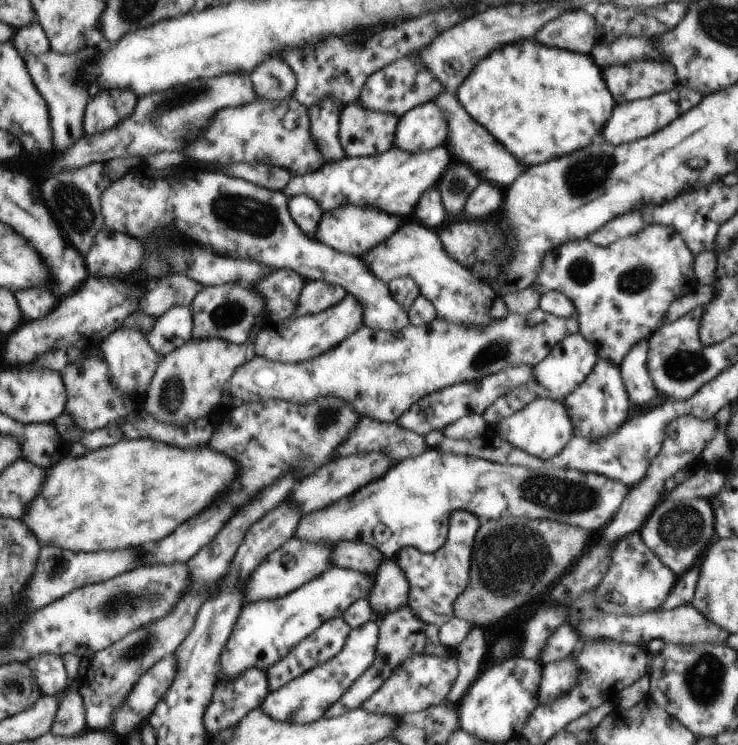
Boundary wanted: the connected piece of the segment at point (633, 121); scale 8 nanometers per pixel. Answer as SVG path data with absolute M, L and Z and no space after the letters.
M678 84L676 88L672 88L668 92L662 92L660 96L652 96L648 100L634 100L632 104L620 104L615 108L616 112L612 112L612 120L608 120L608 128L604 128L604 140L608 144L626 144L626 142L630 144L634 140L650 136L650 134L662 130L664 126L668 126L678 116L686 114L700 100L702 100L700 92Z

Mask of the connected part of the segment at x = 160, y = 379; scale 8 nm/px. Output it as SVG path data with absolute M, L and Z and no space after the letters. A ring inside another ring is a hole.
M215 337L188 340L171 354L162 357L156 377L146 393L145 409L168 426L187 426L206 416L224 396L224 388L236 370L255 358L252 343L236 345Z

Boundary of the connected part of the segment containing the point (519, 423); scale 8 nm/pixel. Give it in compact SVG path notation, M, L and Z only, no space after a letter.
M548 398L536 399L520 412L502 420L498 424L498 432L516 448L524 448L528 455L536 456L540 463L545 463L557 456L575 436L563 401Z

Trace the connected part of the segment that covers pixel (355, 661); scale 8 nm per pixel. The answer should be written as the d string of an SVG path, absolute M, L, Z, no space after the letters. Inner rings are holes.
M378 621L366 622L359 628L352 629L345 639L341 652L328 662L317 665L314 669L292 680L280 690L271 692L260 706L275 720L288 724L314 723L324 718L326 713L347 694L348 688L375 664L378 656L379 624Z

